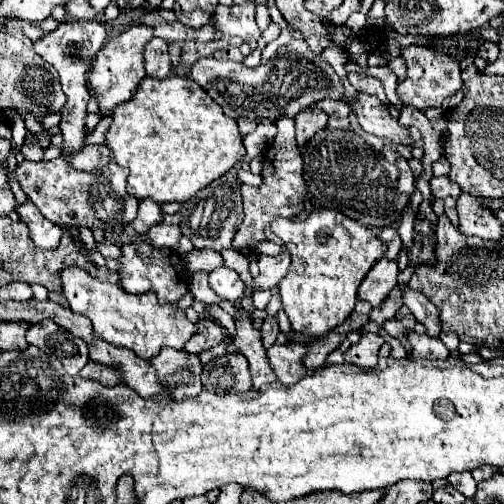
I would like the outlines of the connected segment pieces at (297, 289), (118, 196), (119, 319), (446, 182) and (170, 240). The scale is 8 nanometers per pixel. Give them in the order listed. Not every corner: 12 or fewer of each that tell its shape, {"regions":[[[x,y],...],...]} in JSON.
{"regions":[[[337,210],[280,216],[292,258],[278,288],[294,332],[354,310],[386,245]],[[22,162],[16,178],[58,226],[122,234],[138,212],[128,172]],[[80,268],[62,272],[72,312],[98,338],[152,360],[196,326],[154,292],[130,296]],[[448,176],[430,180],[436,198],[458,198],[462,188]],[[180,214],[150,228],[150,246],[172,248],[182,236]]]}

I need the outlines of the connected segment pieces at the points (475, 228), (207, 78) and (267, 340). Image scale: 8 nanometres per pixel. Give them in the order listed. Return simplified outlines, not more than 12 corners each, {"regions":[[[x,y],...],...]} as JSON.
{"regions":[[[462,194],[460,232],[484,240],[502,238],[494,210]],[[296,30],[266,66],[200,58],[190,78],[234,120],[344,98]],[[266,318],[260,334],[264,348],[278,336],[278,320]]]}

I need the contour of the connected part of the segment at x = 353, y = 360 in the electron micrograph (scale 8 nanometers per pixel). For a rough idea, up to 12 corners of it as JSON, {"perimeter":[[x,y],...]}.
{"perimeter":[[362,334],[344,352],[344,360],[358,368],[374,368],[384,338]]}

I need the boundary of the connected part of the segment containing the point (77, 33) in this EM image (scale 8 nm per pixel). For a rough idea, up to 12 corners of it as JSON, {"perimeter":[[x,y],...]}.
{"perimeter":[[92,20],[62,22],[34,44],[58,70],[66,162],[84,146],[86,72],[106,30]]}

